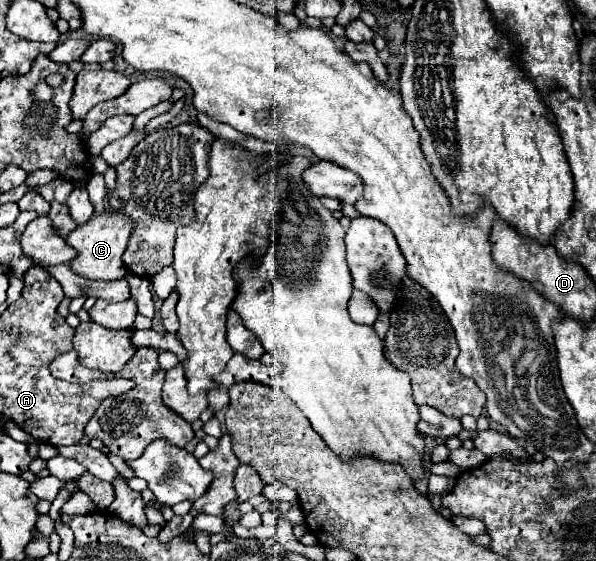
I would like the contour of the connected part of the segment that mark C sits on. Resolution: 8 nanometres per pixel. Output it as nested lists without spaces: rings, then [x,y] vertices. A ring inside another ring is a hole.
[[[102,213],[102,215],[92,215],[88,225],[80,225],[74,229],[66,243],[76,249],[76,257],[70,261],[70,267],[76,275],[88,277],[88,279],[102,279],[102,281],[112,281],[112,279],[122,279],[126,275],[126,267],[122,261],[122,253],[128,245],[128,237],[134,229],[134,223],[130,217],[122,213]]]

